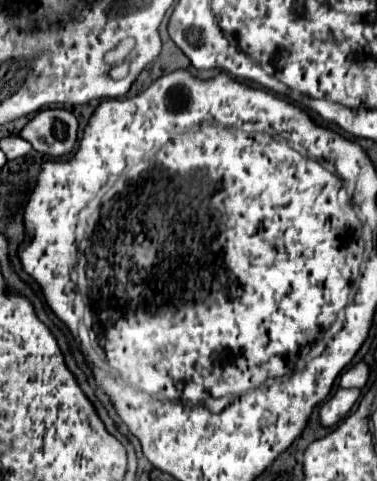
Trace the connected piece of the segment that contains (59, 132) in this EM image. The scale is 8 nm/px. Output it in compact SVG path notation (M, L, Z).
M47 108L35 114L35 118L21 130L21 136L31 146L53 158L69 154L77 144L77 118L63 108Z

